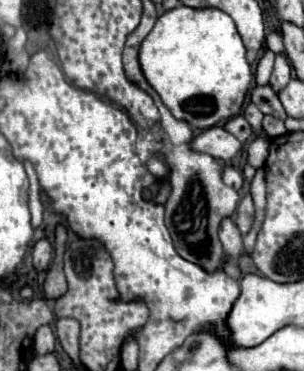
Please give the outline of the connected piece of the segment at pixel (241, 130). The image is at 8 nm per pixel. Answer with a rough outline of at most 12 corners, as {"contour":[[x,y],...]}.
{"contour":[[242,115],[224,125],[240,141],[250,139],[252,129]]}

